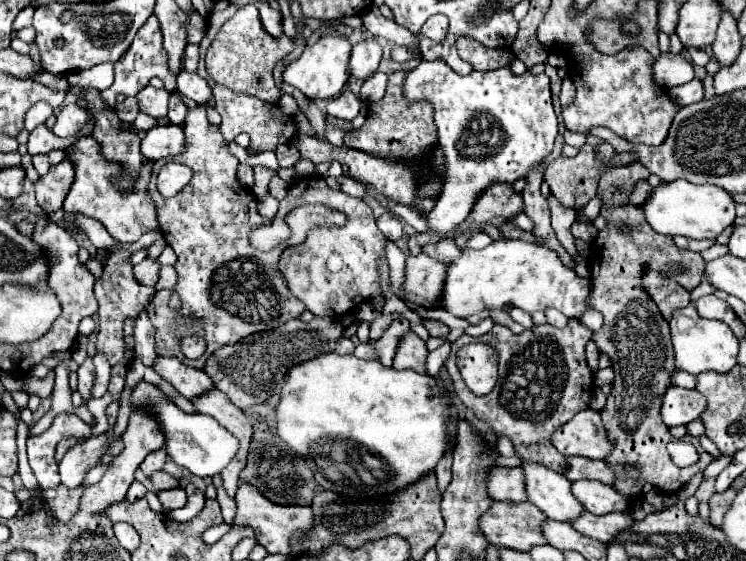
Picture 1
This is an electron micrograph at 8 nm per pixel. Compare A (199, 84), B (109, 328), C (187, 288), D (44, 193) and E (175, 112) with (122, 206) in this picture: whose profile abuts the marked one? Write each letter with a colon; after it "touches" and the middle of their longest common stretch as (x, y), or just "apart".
A: apart
B: touches (139, 238)
C: touches (152, 197)
D: touches (72, 181)
E: apart

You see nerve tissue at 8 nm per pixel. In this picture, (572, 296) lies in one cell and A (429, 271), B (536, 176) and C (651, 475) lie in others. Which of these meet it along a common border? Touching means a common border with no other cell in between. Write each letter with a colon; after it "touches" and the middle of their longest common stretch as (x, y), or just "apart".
A: touches (443, 284)
B: touches (558, 254)
C: touches (589, 294)

